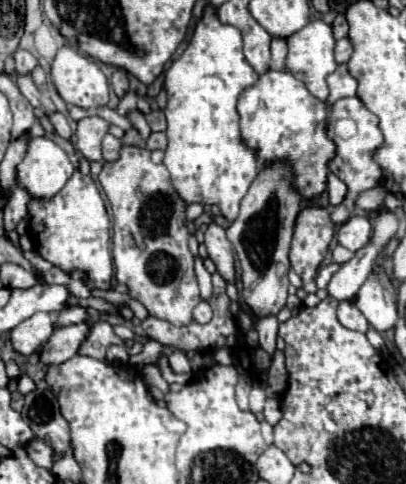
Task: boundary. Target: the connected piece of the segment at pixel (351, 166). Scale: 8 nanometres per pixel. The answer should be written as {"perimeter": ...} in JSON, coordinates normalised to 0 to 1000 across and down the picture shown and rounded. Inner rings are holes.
{"perimeter":[[[869,198],[869,202],[840,202],[840,207],[830,207],[830,211],[815,219],[805,277],[810,277],[810,285],[825,293],[825,302],[830,302],[830,298],[835,298],[835,302],[830,302],[830,310],[825,310],[825,322],[820,322],[815,335],[810,335],[810,351],[815,351],[830,368],[840,368],[840,372],[850,376],[850,384],[855,384],[855,401],[850,401],[845,417],[840,417],[840,421],[830,426],[830,434],[815,442],[815,450],[820,450],[825,463],[845,463],[845,459],[869,442],[874,413],[879,413],[879,405],[884,405],[894,393],[909,393],[909,388],[919,388],[919,384],[929,384],[929,380],[938,376],[938,347],[933,347],[933,339],[919,331],[924,314],[943,302],[943,277],[938,277],[938,269],[933,269],[929,256],[933,256],[929,240],[914,236],[914,231],[899,223],[899,215],[894,215],[879,198]],[[835,244],[865,244],[865,248],[874,248],[874,256],[879,256],[879,281],[874,281],[874,285],[860,285],[860,289],[825,285],[820,260],[825,260],[825,252],[830,252]]]}

